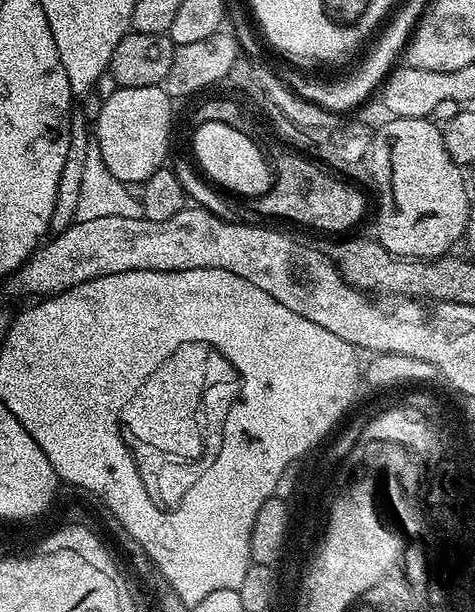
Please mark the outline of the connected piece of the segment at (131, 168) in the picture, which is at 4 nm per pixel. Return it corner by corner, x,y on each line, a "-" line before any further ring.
161,86
117,88
111,98
101,101
95,142
103,162
107,162
107,170
119,182
140,186
168,161
165,159
169,156
169,135
173,132
172,103
169,93

